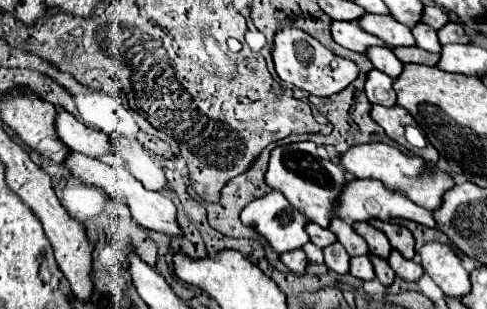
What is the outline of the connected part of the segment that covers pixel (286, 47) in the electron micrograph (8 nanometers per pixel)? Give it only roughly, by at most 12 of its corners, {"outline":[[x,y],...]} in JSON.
{"outline":[[297,27],[275,33],[271,57],[281,81],[317,97],[359,75]]}

